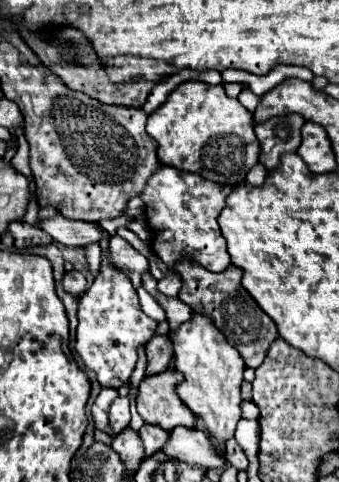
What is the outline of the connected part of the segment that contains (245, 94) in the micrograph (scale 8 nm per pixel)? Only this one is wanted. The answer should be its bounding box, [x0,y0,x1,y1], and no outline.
[238,87,258,111]

